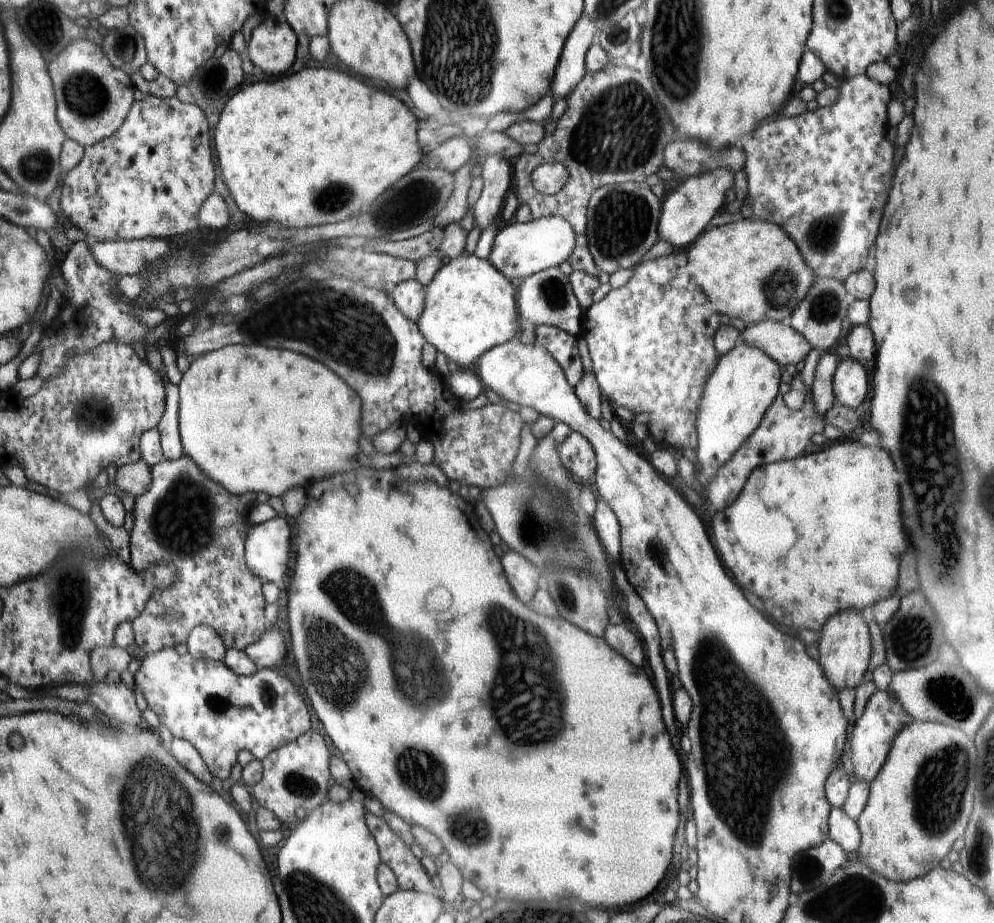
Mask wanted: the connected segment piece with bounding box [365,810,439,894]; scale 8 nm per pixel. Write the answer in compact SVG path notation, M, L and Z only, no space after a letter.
M366 810L366 824L375 838L379 855L397 878L398 887L402 890L415 890L416 892L439 893L428 877L426 870L410 849L396 835L384 820Z

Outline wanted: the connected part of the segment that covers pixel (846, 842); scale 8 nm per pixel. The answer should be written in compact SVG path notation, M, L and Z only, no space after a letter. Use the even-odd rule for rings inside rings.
M831 807L828 828L829 838L839 844L847 855L858 855L860 831L857 822L852 820L843 809Z

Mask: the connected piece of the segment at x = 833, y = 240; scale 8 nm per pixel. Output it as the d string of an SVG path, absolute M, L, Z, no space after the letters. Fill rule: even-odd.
M864 74L844 79L838 90L838 100L832 106L762 122L752 136L742 140L742 148L746 152L744 170L750 194L747 214L781 226L798 246L802 258L816 277L844 282L851 273L860 272L871 264L868 254L876 242L892 188L894 146L886 140L886 131L889 128L887 106L893 97L893 87L880 84Z

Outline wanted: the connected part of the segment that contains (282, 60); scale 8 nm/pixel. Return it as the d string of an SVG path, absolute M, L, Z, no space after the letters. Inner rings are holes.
M269 16L252 31L247 51L254 66L281 76L296 60L297 34L281 17Z

